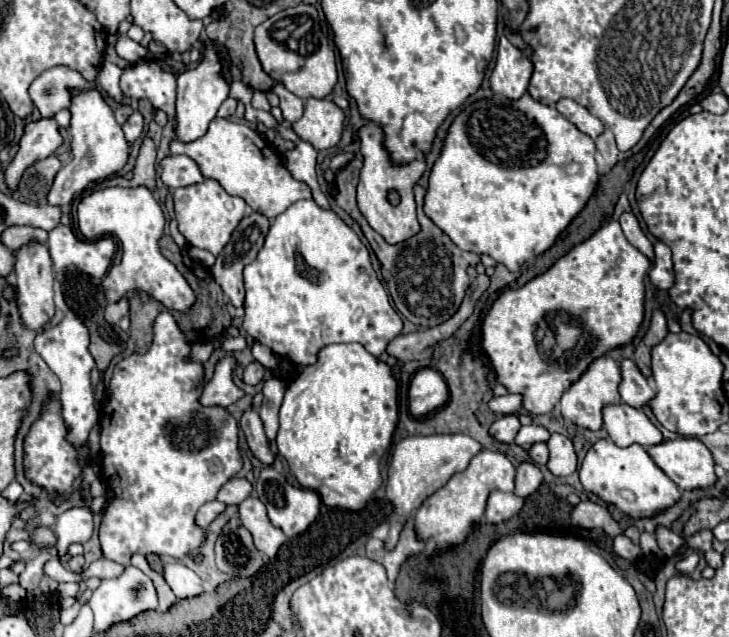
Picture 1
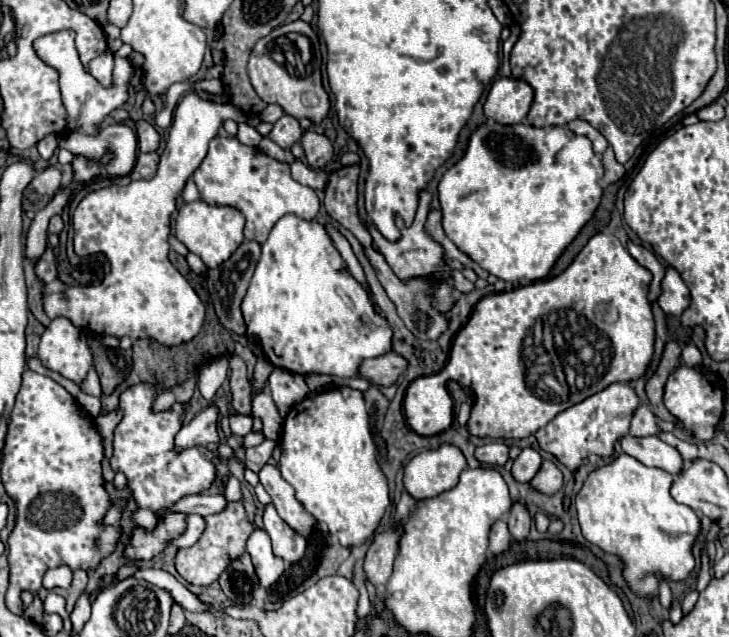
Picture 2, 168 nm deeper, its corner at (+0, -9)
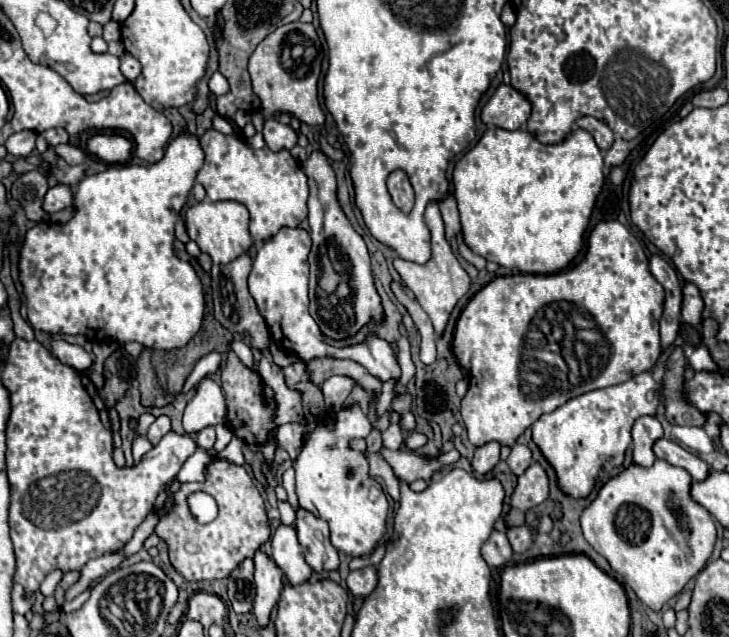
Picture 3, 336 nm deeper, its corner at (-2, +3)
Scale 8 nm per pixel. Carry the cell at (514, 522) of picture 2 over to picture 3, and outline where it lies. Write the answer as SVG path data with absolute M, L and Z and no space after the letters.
M511 526L507 530L507 536L509 536L509 542L511 542L511 548L515 552L525 552L529 546L531 546L531 534L529 534L529 526Z

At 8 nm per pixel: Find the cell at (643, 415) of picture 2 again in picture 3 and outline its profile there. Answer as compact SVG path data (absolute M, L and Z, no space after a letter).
M641 416L641 418L635 420L631 432L633 432L633 462L635 462L635 464L641 464L641 466L653 464L653 462L655 462L655 454L653 454L651 446L653 446L653 442L655 442L657 438L663 436L663 426L661 426L661 422L659 422L655 416Z

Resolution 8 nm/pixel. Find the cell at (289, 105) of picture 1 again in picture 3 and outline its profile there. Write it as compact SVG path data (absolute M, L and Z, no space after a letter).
M277 116L265 120L263 136L265 136L265 144L271 150L281 150L281 148L289 150L297 144L297 132L291 128L291 124L281 122Z

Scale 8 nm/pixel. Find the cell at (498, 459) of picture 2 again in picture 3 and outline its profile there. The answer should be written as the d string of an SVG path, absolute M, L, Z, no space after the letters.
M487 442L483 446L475 448L473 454L473 468L479 474L487 474L493 470L493 466L499 462L499 452L501 452L501 444L499 442Z

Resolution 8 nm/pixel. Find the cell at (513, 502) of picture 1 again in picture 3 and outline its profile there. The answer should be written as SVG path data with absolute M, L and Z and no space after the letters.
M493 530L489 540L483 544L481 554L491 568L503 568L505 564L509 564L513 550L507 540L507 534L503 530Z

